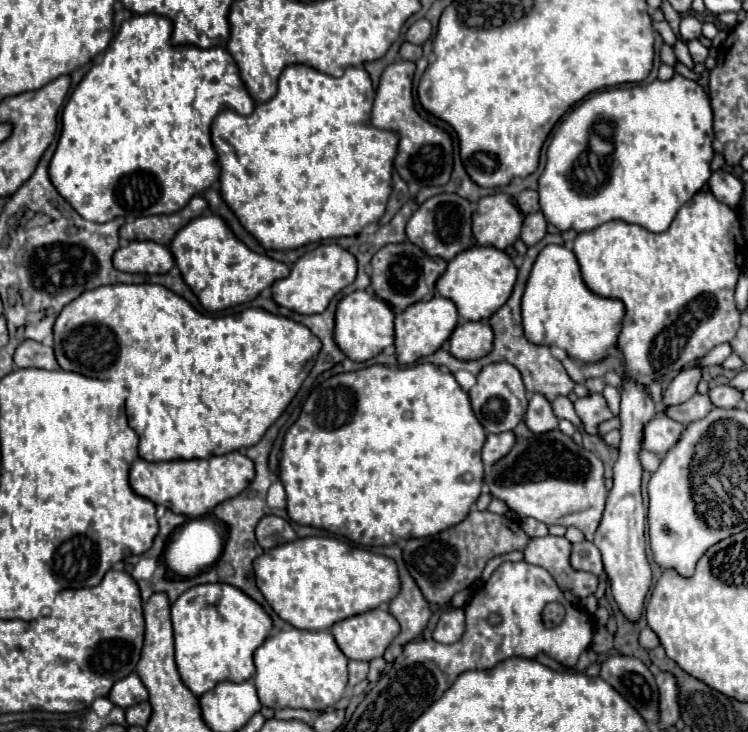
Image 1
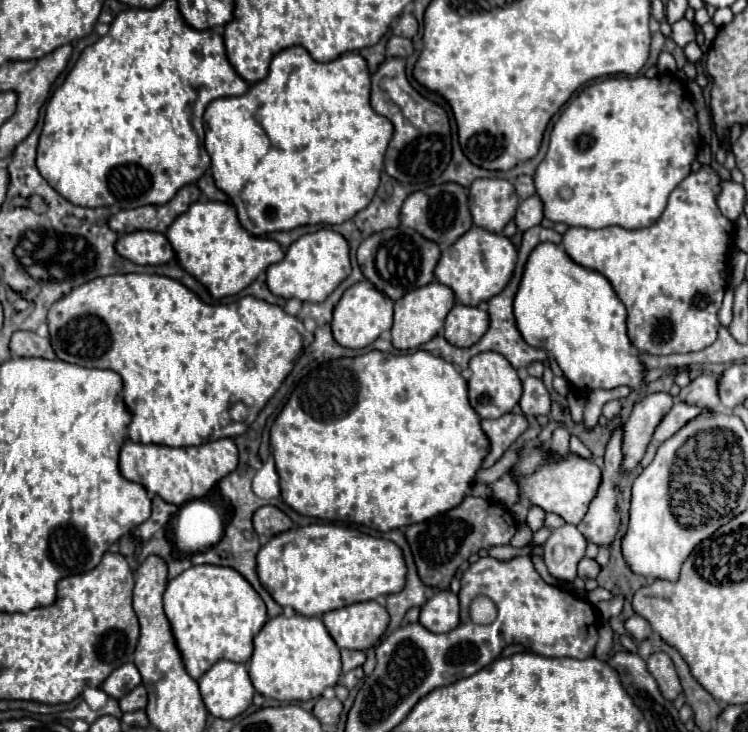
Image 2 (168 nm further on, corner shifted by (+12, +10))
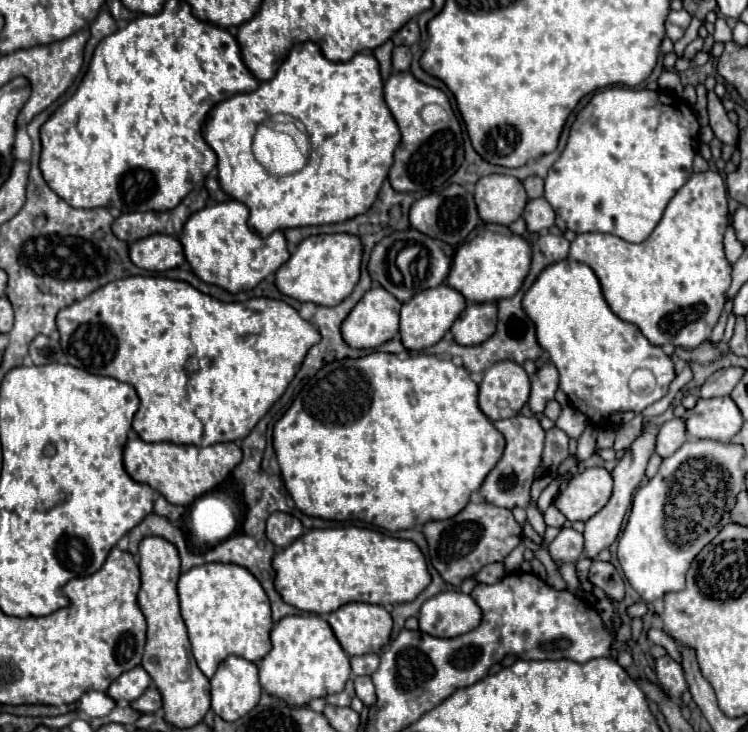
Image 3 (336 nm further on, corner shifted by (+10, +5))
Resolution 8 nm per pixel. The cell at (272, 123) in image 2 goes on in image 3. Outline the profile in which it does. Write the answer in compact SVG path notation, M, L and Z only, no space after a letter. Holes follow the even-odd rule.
M308 41L292 47L284 63L280 65L274 79L264 81L252 93L234 95L222 103L218 103L206 119L204 131L206 143L214 149L218 157L218 181L220 187L244 203L250 209L248 227L260 237L268 237L274 231L286 231L306 225L328 225L328 223L344 223L356 215L366 213L392 165L394 149L400 143L398 125L384 105L382 99L382 77L378 71L378 61L374 55L358 53L346 63L334 63L322 57L320 49ZM272 121L276 125L268 125L276 131L282 131L278 125L294 123L300 131L310 137L310 155L306 165L290 175L272 175L264 169L262 163L256 161L252 153L252 141L260 123Z

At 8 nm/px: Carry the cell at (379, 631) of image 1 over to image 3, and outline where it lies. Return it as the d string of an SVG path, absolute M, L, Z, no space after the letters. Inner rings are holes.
M348 603L340 609L332 611L326 621L330 623L338 643L348 655L366 655L366 653L378 653L388 641L392 633L392 617L382 605L370 605L370 603Z

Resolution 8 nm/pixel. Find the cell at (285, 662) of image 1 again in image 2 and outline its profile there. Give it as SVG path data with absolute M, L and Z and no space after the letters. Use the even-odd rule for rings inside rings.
M276 616L270 618L254 638L254 654L248 672L256 692L280 702L304 702L318 698L328 686L336 686L342 674L340 648L316 616Z

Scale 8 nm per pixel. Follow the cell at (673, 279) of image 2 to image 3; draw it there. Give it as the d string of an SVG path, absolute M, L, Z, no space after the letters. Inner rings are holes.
M704 171L704 173L694 173L688 183L674 195L674 199L668 203L658 227L652 231L652 235L642 241L642 243L628 243L616 235L610 235L610 233L582 233L582 235L576 235L576 239L572 241L570 245L570 255L572 259L576 259L578 263L586 263L594 273L596 277L600 279L600 285L602 285L602 291L604 291L604 297L610 305L610 309L622 317L624 321L630 321L634 325L640 327L640 331L646 335L646 339L650 343L654 343L656 347L680 347L680 349L696 349L698 345L702 345L704 341L710 339L712 335L712 329L716 325L716 321L720 319L722 311L724 311L724 303L726 303L726 291L730 289L730 283L732 283L732 277L730 277L730 263L726 261L724 257L724 231L728 227L728 195L726 195L726 183L724 179L720 177L720 173L716 171Z

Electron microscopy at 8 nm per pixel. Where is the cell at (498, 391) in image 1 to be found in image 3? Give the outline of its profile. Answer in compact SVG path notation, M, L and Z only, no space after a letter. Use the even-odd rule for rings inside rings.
M498 361L484 371L478 405L482 413L494 423L498 419L518 415L518 411L526 405L528 395L530 379L522 365L514 361Z

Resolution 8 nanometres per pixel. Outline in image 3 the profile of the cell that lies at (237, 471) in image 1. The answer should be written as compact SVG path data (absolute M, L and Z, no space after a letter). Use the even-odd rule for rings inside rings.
M130 437L124 447L124 467L128 475L138 481L150 485L154 491L162 493L172 505L188 507L202 493L212 491L218 483L222 483L230 471L242 461L242 451L234 443L216 443L210 447L194 447L194 445L172 445L172 443L146 443L140 437Z

